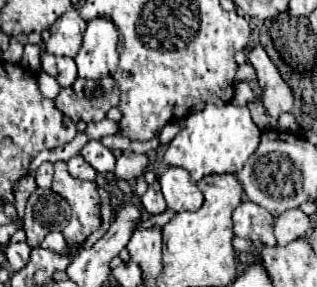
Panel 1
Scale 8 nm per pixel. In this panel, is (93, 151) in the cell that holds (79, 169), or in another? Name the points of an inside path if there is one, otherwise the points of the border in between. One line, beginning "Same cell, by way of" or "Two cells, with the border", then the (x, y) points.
Two cells, with the border (79, 155), (88, 164), (90, 164), (90, 166), (92, 166), (92, 168), (94, 168), (96, 172), (99, 173)

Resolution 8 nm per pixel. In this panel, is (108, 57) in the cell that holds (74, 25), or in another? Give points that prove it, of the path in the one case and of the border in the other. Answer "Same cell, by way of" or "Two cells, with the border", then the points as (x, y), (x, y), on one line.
Two cells, with the border (74, 59), (76, 57), (76, 54), (78, 54), (80, 48), (82, 47), (83, 33), (85, 32), (87, 21)

